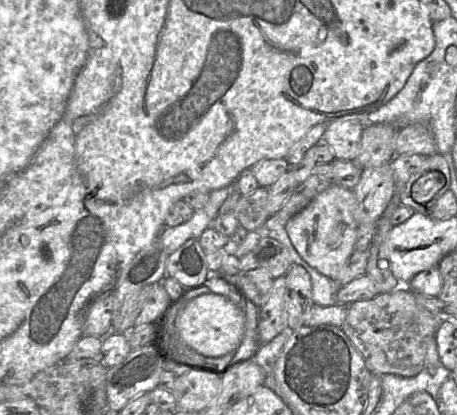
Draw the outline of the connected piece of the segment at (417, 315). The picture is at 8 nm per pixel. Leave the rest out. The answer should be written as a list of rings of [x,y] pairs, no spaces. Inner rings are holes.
[[[401,284],[392,292],[377,294],[372,299],[348,305],[347,317],[341,328],[363,356],[372,373],[412,377],[422,370],[427,347],[441,321],[417,303],[414,293],[407,285]]]

